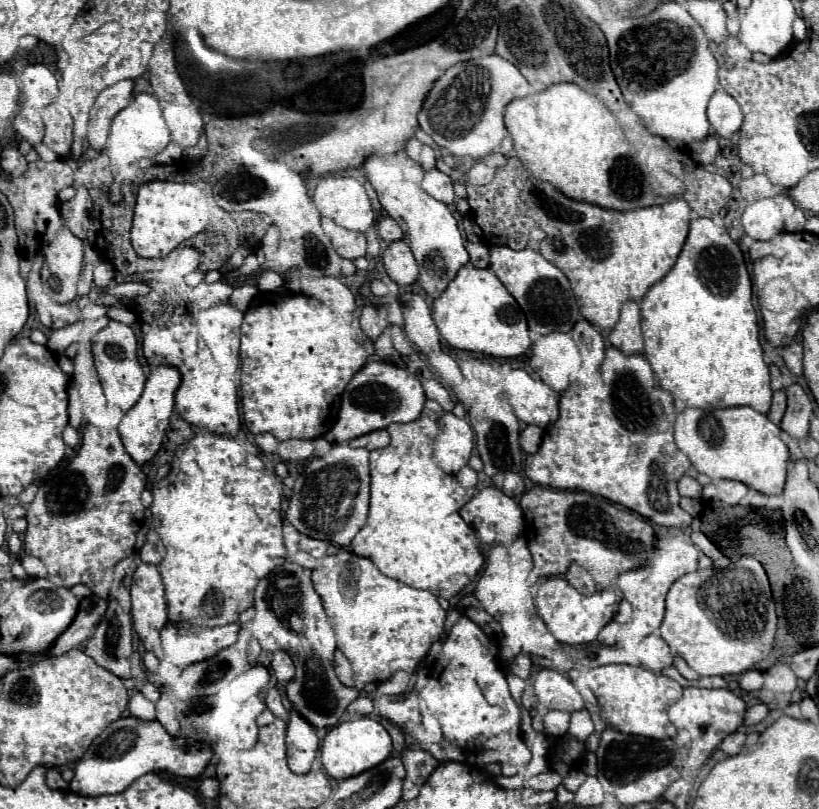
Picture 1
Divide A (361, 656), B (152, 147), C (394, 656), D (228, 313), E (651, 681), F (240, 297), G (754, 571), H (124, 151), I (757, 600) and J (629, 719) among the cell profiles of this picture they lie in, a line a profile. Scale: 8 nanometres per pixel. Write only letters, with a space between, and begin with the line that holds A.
A C
B H
D
E J
F
G I

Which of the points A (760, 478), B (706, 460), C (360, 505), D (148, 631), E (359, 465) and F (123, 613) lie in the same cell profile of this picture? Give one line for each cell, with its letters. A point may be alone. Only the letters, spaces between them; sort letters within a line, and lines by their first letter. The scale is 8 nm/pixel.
A B
C E
D
F

